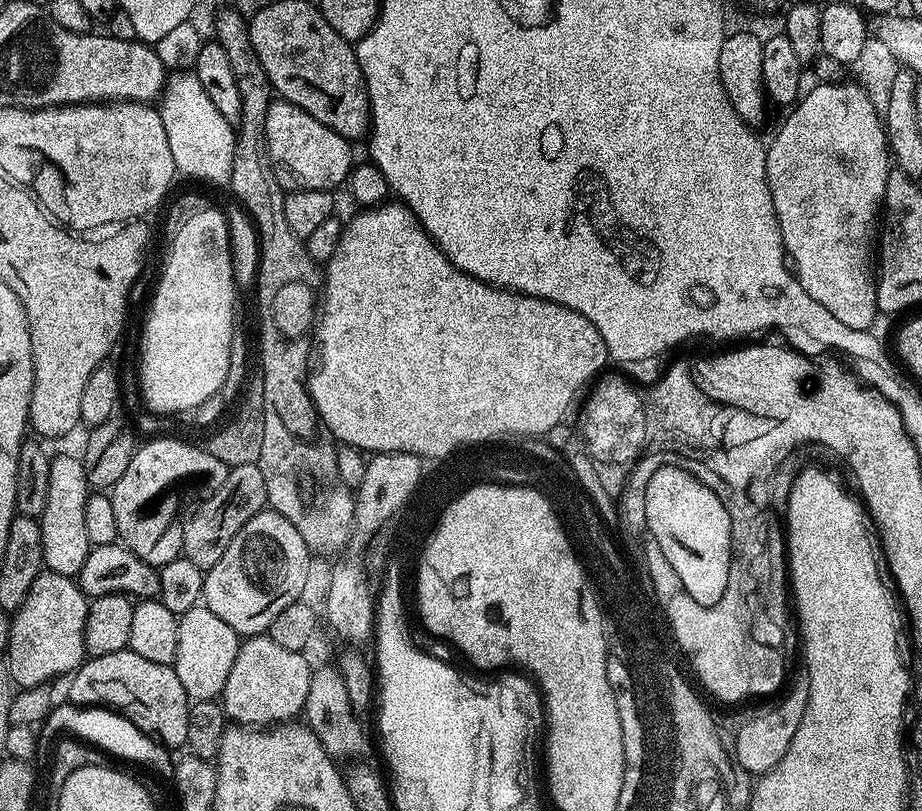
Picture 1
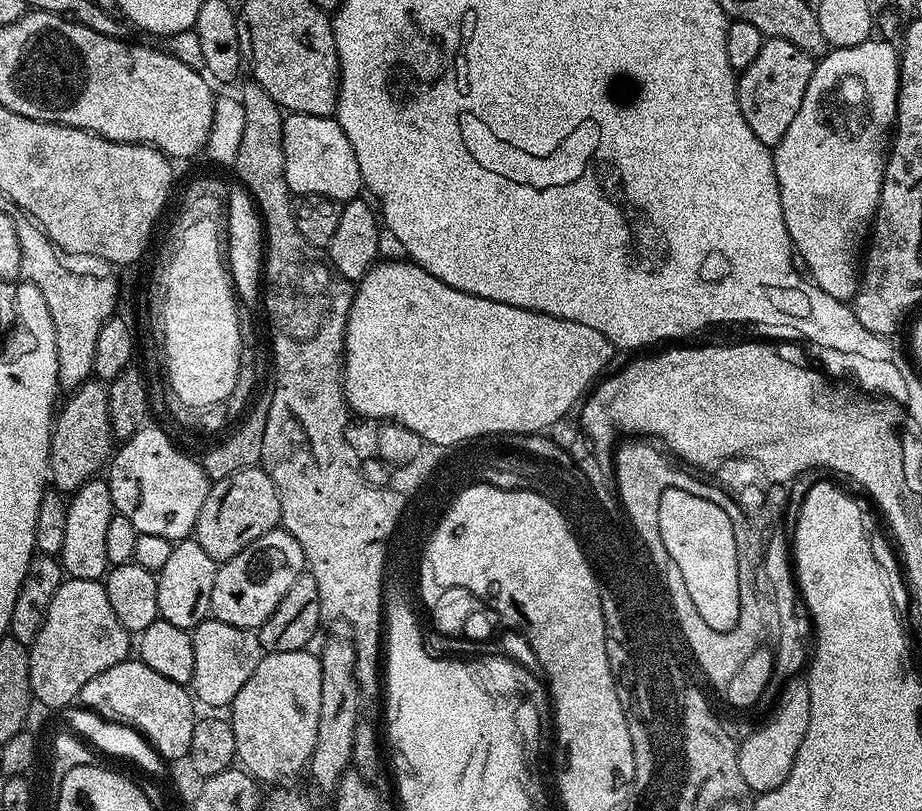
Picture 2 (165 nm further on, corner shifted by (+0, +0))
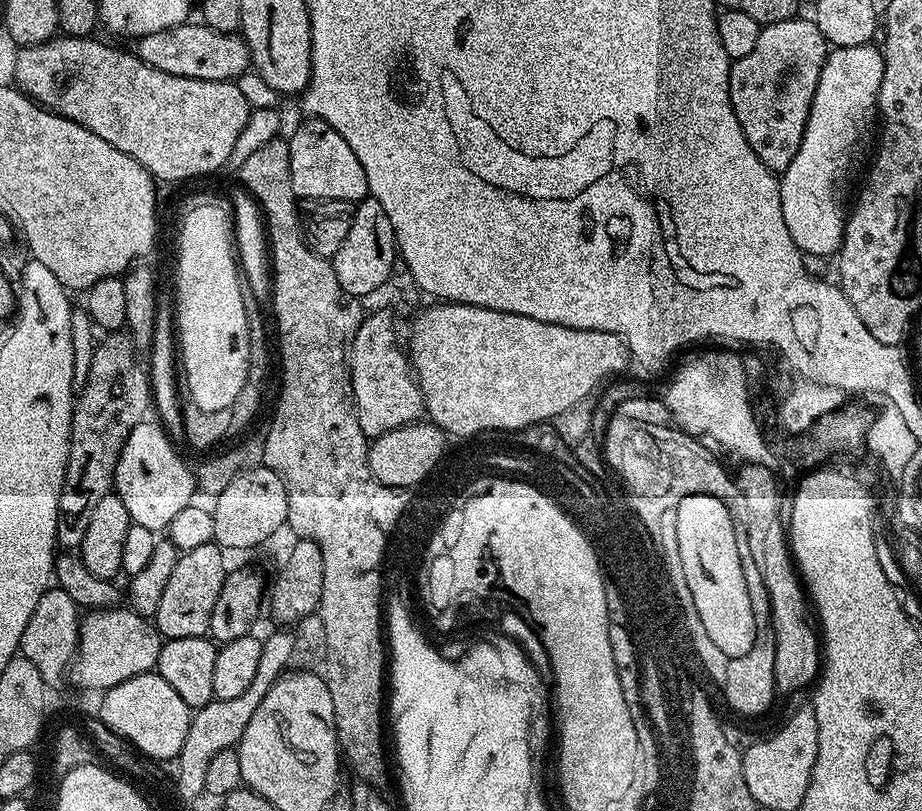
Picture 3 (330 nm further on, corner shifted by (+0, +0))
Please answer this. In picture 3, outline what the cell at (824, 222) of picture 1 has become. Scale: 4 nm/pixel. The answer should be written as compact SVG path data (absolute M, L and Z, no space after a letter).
M869 42L850 46L849 48L833 47L829 51L826 62L822 66L822 78L818 78L818 90L814 92L814 102L810 106L810 114L806 122L806 130L802 134L802 146L798 146L798 154L794 154L794 162L786 166L786 170L779 177L780 197L782 198L782 218L786 218L786 230L790 230L790 238L801 252L812 256L832 256L835 257L840 251L840 243L844 237L844 221L846 219L846 204L844 208L844 191L852 184L852 171L856 168L856 159L860 156L860 147L864 144L864 139L868 136L868 131L878 120L878 101L880 98L880 87L882 86L882 70L884 69L884 54L879 47L875 48L875 43Z

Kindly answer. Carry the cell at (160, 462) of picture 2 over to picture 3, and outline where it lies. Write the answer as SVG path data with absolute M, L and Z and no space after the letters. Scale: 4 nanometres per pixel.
M142 422L130 430L122 446L122 454L116 467L115 495L122 498L122 506L130 514L132 523L146 526L151 532L167 529L174 517L193 503L197 495L196 478L193 469L179 456L177 445L168 438L159 423Z

